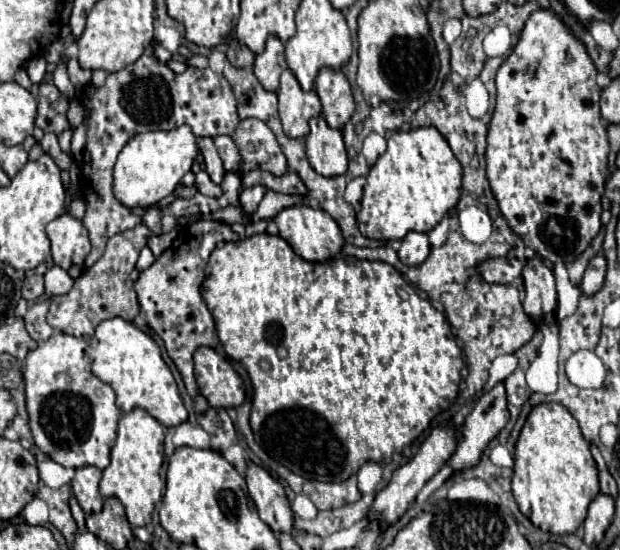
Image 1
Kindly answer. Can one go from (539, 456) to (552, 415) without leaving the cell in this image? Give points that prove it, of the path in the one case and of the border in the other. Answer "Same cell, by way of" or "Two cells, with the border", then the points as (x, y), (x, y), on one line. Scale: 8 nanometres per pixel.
Same cell, by way of (542, 435)

